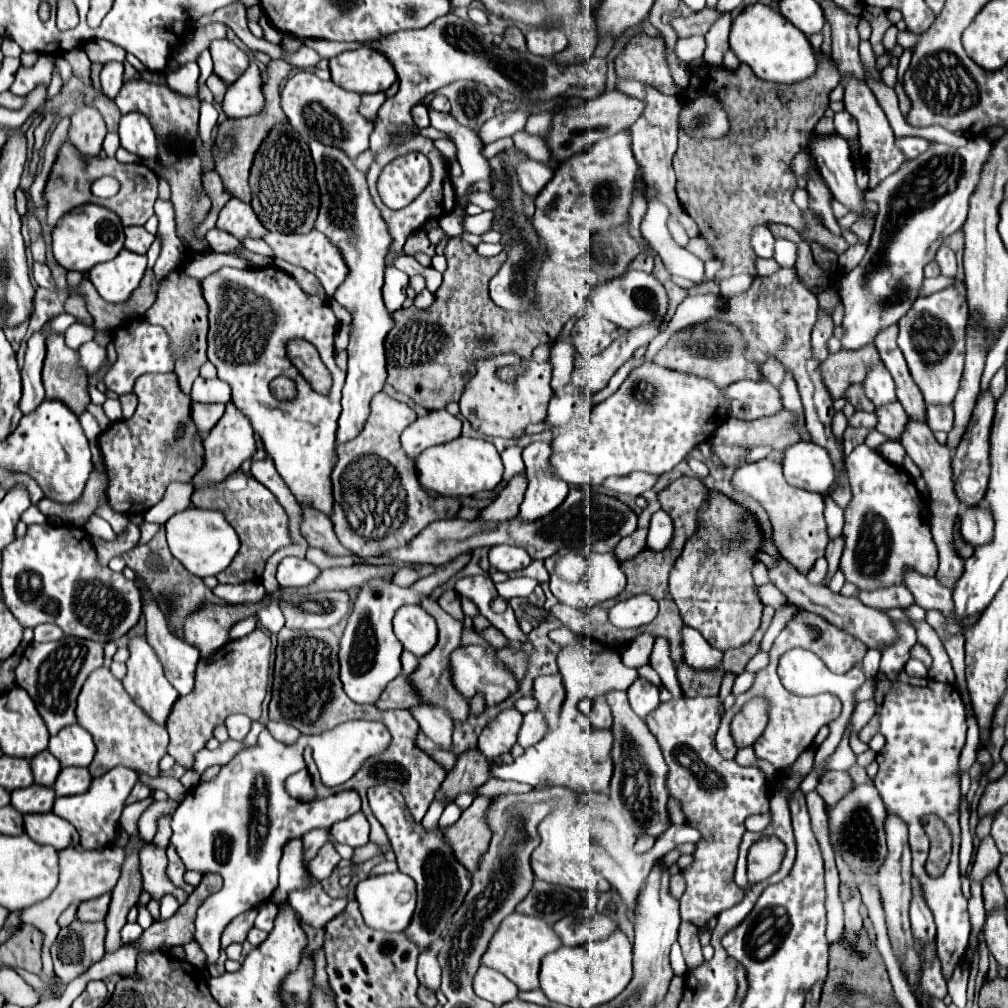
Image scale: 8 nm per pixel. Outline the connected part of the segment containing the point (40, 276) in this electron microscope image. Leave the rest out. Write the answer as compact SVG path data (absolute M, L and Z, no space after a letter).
M32 263L32 277L38 283L38 287L46 287L46 289L54 289L54 279L50 275L48 265L44 263Z

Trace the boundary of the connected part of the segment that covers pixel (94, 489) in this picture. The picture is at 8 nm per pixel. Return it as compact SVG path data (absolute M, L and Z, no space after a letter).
M94 469L90 473L90 481L86 483L86 489L78 501L74 501L70 505L62 505L62 503L56 503L50 499L42 499L38 503L38 509L46 517L52 517L52 515L60 517L66 525L84 525L86 519L98 509L102 485L104 485L104 477L98 469Z

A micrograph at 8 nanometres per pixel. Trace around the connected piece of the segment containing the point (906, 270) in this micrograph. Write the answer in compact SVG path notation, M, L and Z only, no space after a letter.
M984 137L970 139L968 145L958 149L942 143L934 143L918 159L906 161L898 173L884 179L882 185L878 185L874 191L866 191L866 197L876 199L880 209L876 213L876 227L864 259L858 263L856 269L844 273L840 279L840 299L846 307L846 315L844 315L846 335L842 339L844 349L860 349L862 345L874 341L876 333L882 327L896 323L900 317L904 317L904 313L908 313L912 303L918 299L918 291L924 281L924 271L922 271L924 265L934 261L938 247L944 243L948 235L962 229L968 215L968 199L978 185L980 171L984 161L988 159L990 149L992 145Z

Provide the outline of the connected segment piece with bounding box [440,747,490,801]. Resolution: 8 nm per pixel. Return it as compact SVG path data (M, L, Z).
M474 747L458 757L454 769L442 783L442 793L448 801L454 801L460 793L476 795L476 789L486 783L490 777L490 763L482 757L482 753Z

